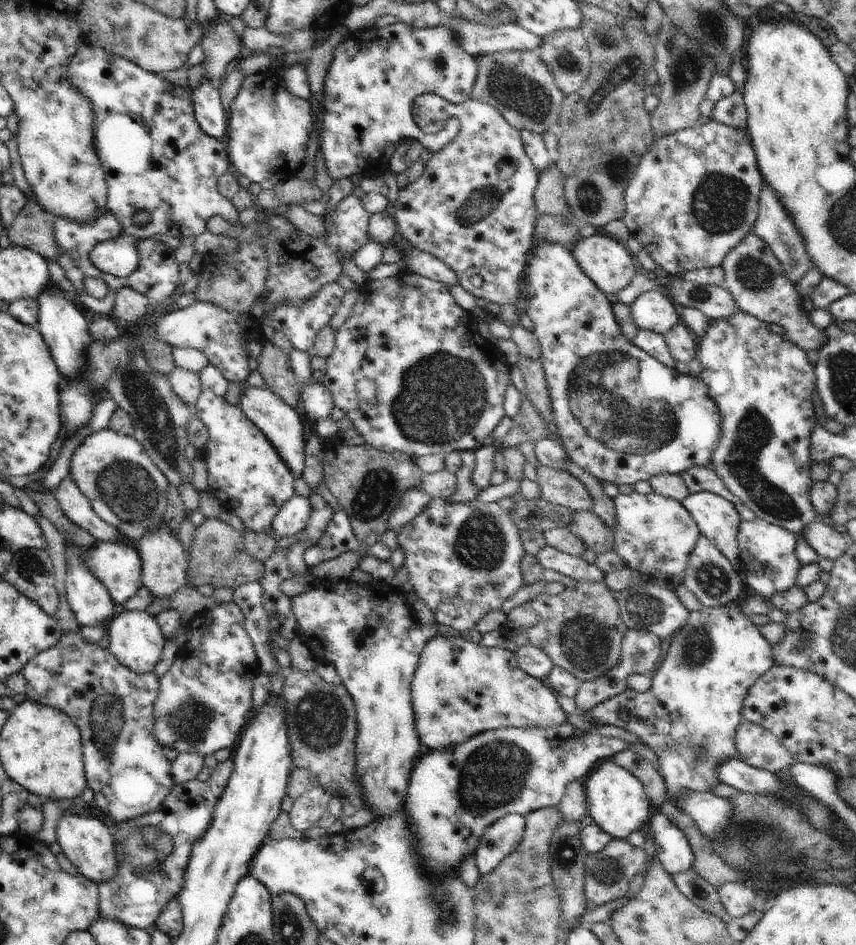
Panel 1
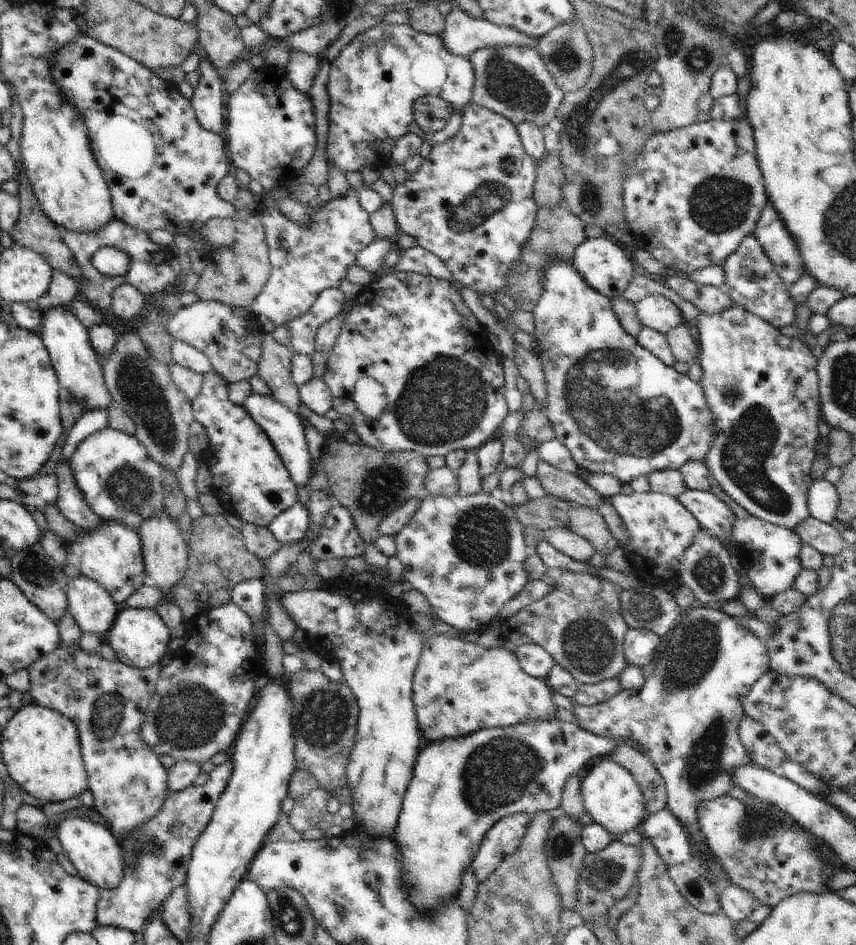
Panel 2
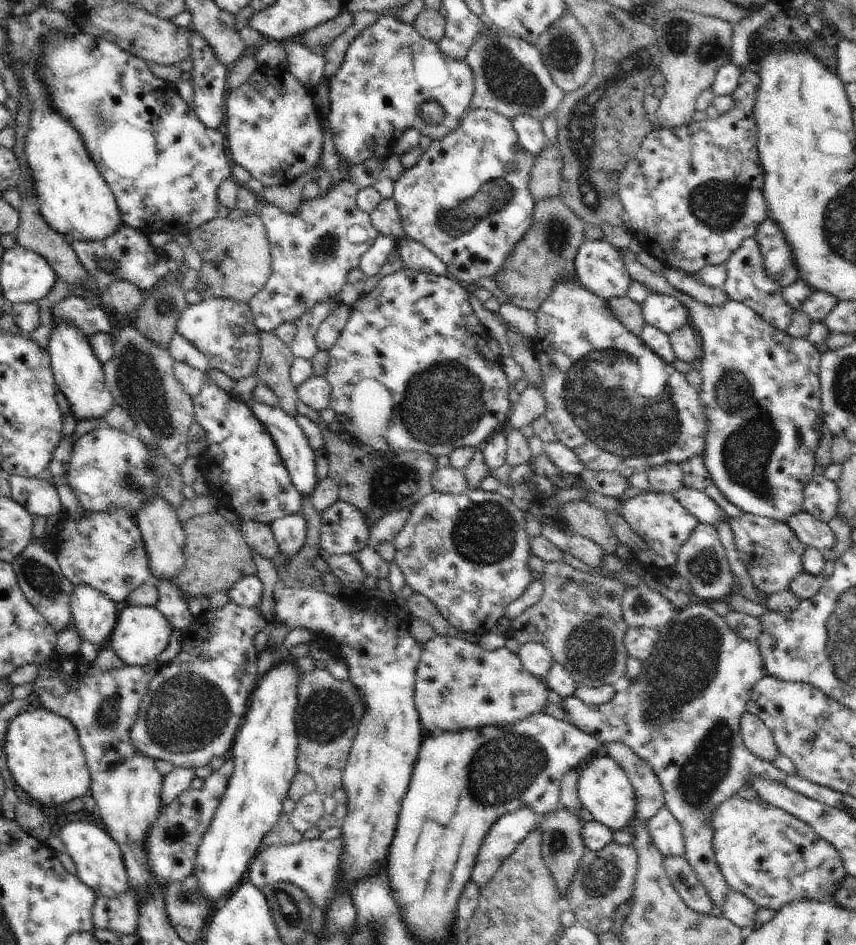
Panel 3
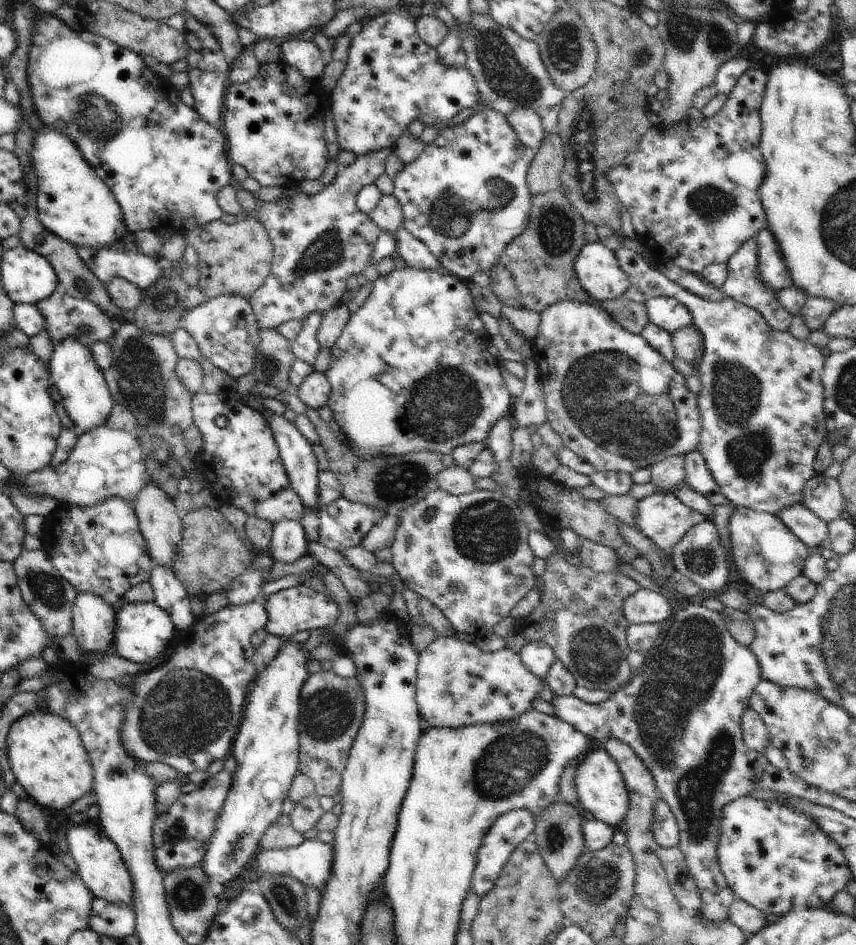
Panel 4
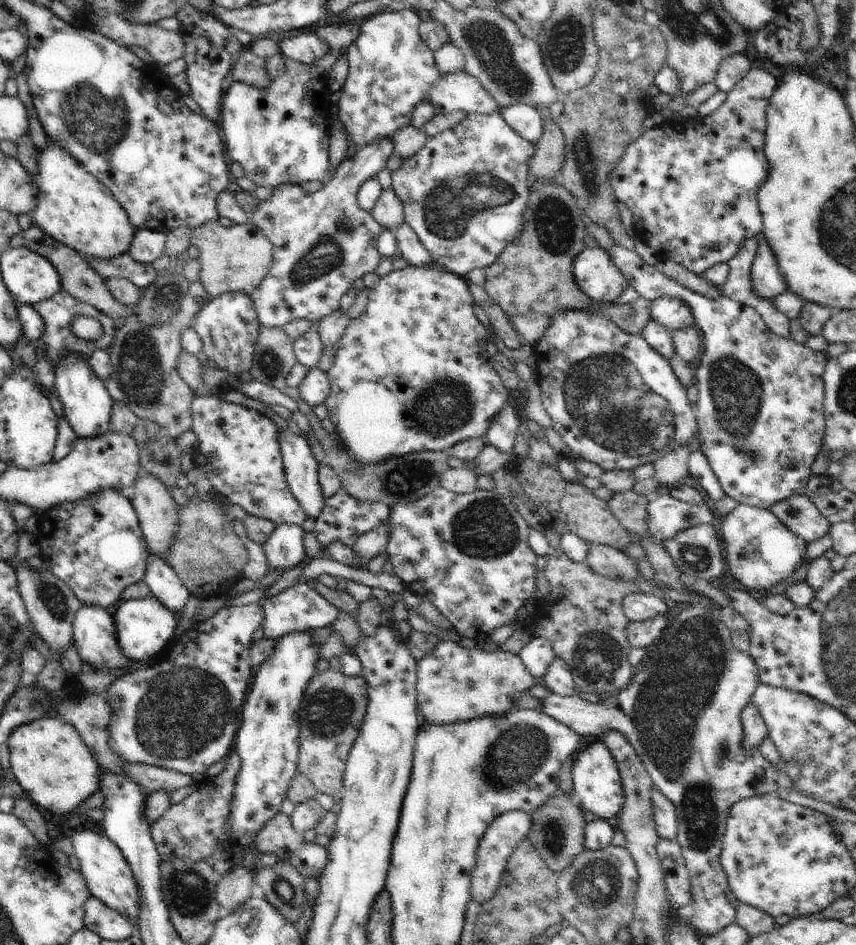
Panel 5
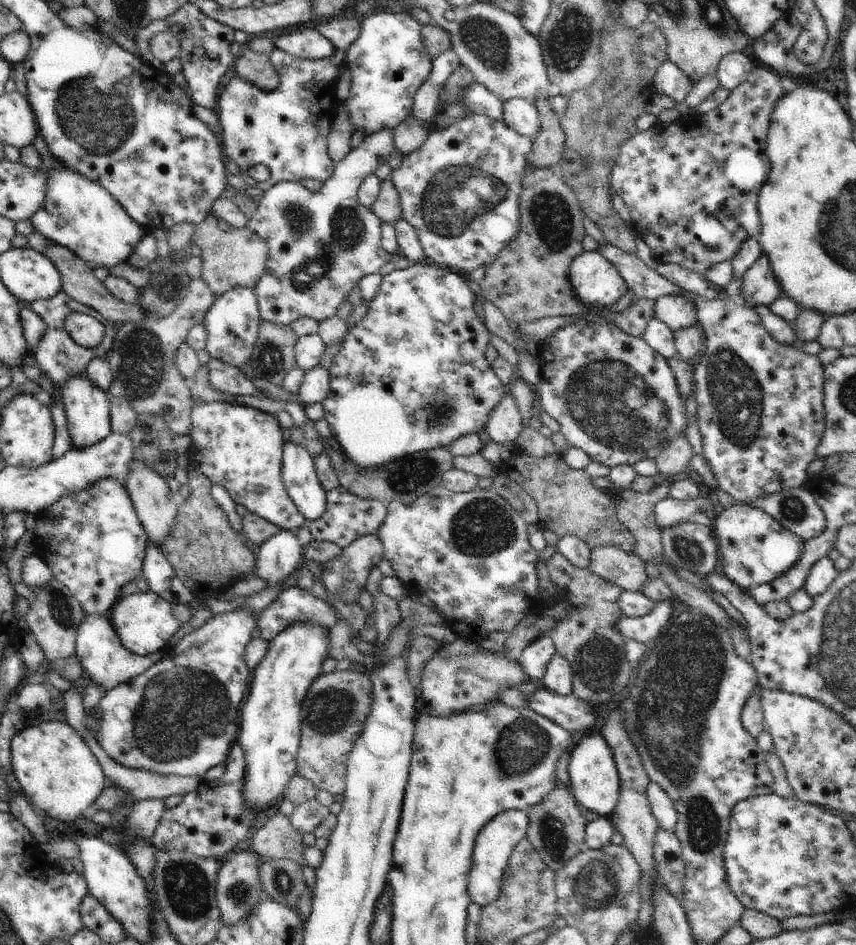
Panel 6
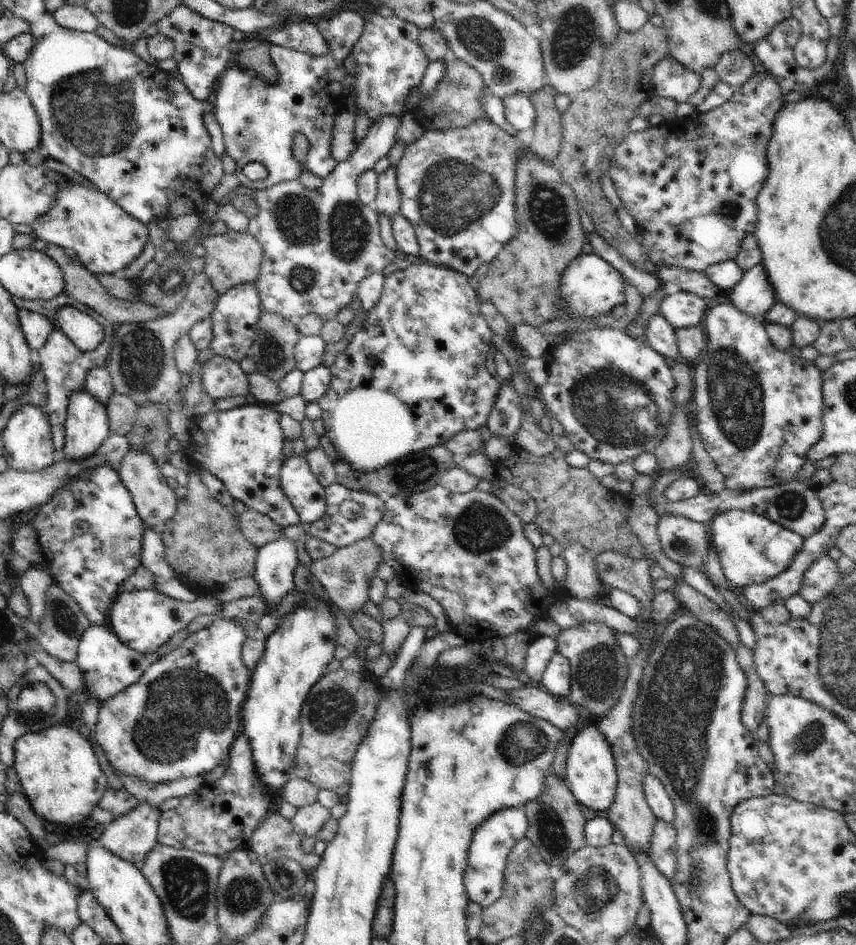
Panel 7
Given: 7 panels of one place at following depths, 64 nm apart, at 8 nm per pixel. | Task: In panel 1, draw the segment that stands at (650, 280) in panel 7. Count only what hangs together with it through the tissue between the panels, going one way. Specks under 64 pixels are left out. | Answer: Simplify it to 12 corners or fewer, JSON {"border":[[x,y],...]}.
{"border":[[740,309],[708,321],[699,378],[722,416],[713,469],[799,533],[815,366]]}

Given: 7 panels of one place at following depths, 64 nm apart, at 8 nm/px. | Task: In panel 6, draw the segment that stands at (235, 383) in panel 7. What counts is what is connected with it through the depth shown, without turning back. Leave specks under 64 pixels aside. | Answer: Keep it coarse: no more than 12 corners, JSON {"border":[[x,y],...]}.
{"border":[[211,358],[214,391],[230,396],[262,396],[238,366]]}

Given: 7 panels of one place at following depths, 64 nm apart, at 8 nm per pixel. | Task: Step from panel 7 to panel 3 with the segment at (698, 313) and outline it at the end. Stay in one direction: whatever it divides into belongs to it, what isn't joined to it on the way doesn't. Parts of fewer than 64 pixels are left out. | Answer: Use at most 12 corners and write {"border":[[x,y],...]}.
{"border":[[650,293],[645,322],[668,335],[691,320],[675,296]]}

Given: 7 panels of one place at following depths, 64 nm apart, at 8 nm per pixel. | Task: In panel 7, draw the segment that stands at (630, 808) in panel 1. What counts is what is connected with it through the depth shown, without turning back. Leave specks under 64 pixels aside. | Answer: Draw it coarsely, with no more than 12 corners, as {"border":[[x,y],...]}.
{"border":[[597,726],[576,730],[564,782],[604,814],[618,786],[612,747]]}

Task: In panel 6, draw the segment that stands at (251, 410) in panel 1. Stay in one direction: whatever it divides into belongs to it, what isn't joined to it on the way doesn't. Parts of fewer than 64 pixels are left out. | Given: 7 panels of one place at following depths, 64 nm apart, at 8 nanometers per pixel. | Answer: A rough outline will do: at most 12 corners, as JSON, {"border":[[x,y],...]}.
{"border":[[284,443],[282,480],[307,523],[327,492],[304,446]]}

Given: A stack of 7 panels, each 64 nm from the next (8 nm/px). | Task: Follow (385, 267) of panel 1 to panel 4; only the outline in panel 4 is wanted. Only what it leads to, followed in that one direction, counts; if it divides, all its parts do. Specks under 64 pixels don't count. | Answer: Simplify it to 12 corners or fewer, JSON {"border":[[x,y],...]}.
{"border":[[404,226],[393,233],[407,266],[443,271],[428,247]]}

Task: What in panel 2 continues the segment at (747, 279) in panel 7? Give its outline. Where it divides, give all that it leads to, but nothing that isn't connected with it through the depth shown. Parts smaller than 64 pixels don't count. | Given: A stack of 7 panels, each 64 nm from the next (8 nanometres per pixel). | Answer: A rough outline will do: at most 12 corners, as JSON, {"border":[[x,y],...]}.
{"border":[[768,196],[753,236],[786,285],[806,273]]}

